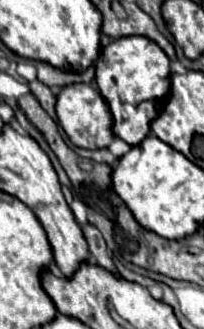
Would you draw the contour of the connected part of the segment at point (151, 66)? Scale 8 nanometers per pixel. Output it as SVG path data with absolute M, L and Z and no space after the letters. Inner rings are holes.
M121 37L103 47L97 63L97 87L113 115L113 133L125 143L139 145L149 131L151 121L161 113L163 103L171 91L171 61L147 37Z

